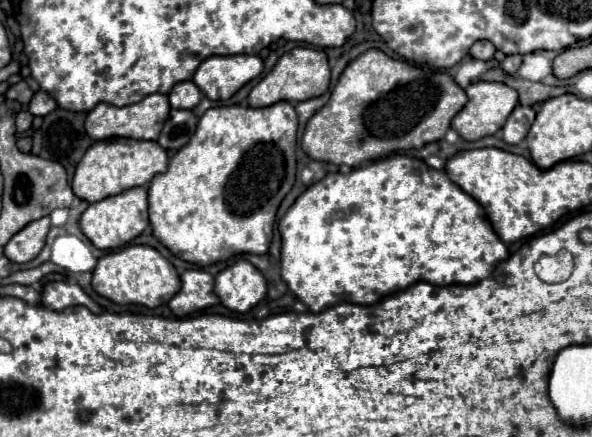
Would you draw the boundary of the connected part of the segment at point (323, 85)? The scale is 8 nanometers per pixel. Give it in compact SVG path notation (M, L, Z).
M296 47L288 53L284 53L274 69L262 77L250 91L248 95L248 105L250 107L268 107L278 101L288 101L288 103L300 103L312 97L320 97L328 91L330 87L330 67L328 67L328 57L324 51L318 49L308 49L308 47Z

